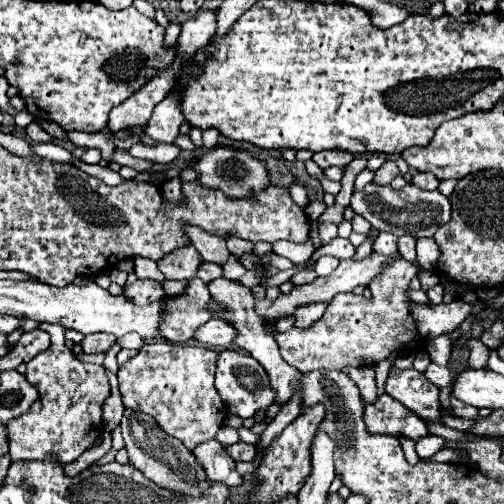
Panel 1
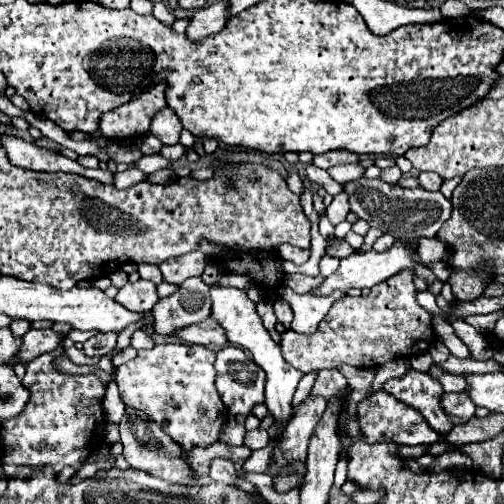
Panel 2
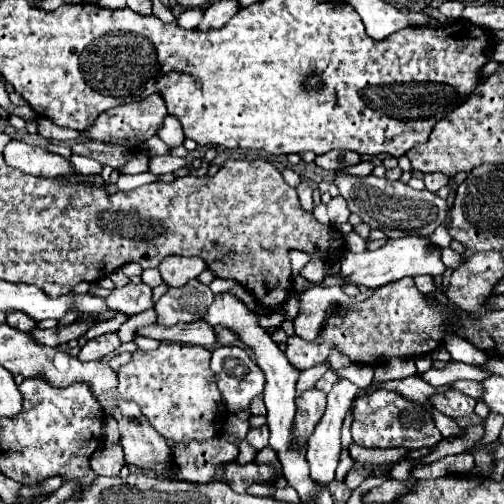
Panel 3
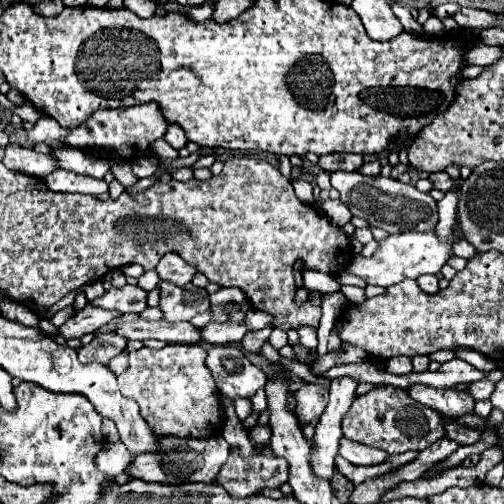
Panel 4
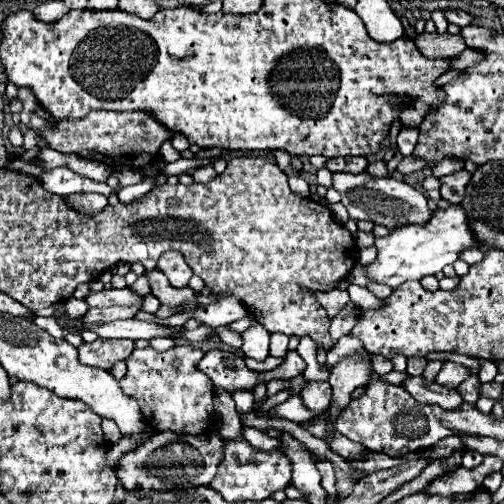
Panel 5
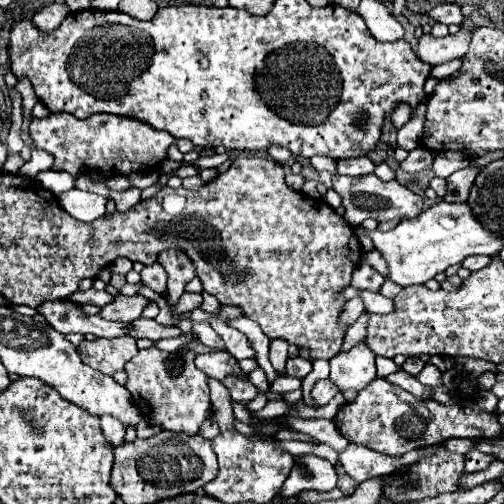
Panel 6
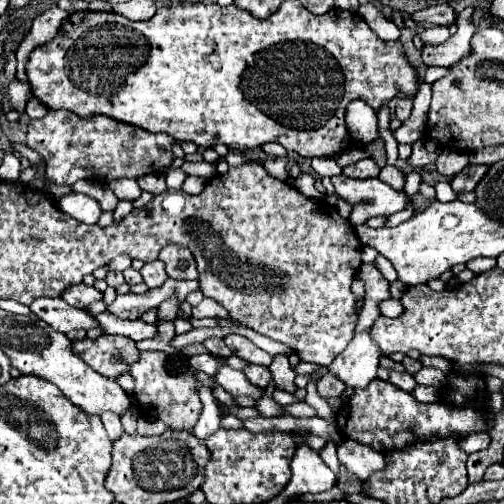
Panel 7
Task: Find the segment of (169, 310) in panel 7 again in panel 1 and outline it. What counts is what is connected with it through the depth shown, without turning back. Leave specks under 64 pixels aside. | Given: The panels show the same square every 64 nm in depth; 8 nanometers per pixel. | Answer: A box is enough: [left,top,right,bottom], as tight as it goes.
[158,246,204,280]

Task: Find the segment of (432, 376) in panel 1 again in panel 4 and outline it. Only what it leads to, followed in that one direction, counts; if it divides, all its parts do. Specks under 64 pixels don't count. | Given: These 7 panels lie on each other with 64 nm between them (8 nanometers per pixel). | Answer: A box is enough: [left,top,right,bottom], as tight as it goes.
[468,380,494,400]

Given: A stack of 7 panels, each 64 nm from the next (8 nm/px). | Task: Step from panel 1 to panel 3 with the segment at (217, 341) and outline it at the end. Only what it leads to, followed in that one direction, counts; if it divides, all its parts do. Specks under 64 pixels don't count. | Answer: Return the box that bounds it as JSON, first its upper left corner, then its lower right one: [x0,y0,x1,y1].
[134,320,216,346]

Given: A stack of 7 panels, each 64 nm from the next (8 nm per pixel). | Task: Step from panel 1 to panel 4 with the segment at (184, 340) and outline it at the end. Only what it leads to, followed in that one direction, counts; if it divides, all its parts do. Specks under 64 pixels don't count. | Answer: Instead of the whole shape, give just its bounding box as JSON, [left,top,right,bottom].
[156,280,210,322]

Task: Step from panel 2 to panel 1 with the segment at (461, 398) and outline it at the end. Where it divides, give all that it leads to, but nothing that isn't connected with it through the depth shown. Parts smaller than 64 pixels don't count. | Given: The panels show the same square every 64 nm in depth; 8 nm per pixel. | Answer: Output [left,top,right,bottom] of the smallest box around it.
[450,396,478,420]

